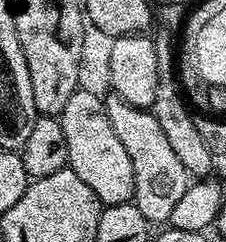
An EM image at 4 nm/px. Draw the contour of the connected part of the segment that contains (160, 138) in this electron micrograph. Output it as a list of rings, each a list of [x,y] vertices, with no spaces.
[[[115,94],[109,97],[104,100],[104,109],[108,111],[110,126],[114,126],[114,134],[118,134],[118,142],[122,142],[130,157],[130,166],[134,166],[134,194],[131,203],[142,210],[142,218],[146,218],[149,225],[163,225],[174,212],[174,206],[178,206],[182,194],[186,194],[190,173],[182,166],[178,154],[174,154],[162,125],[149,109],[130,106],[130,102]]]

